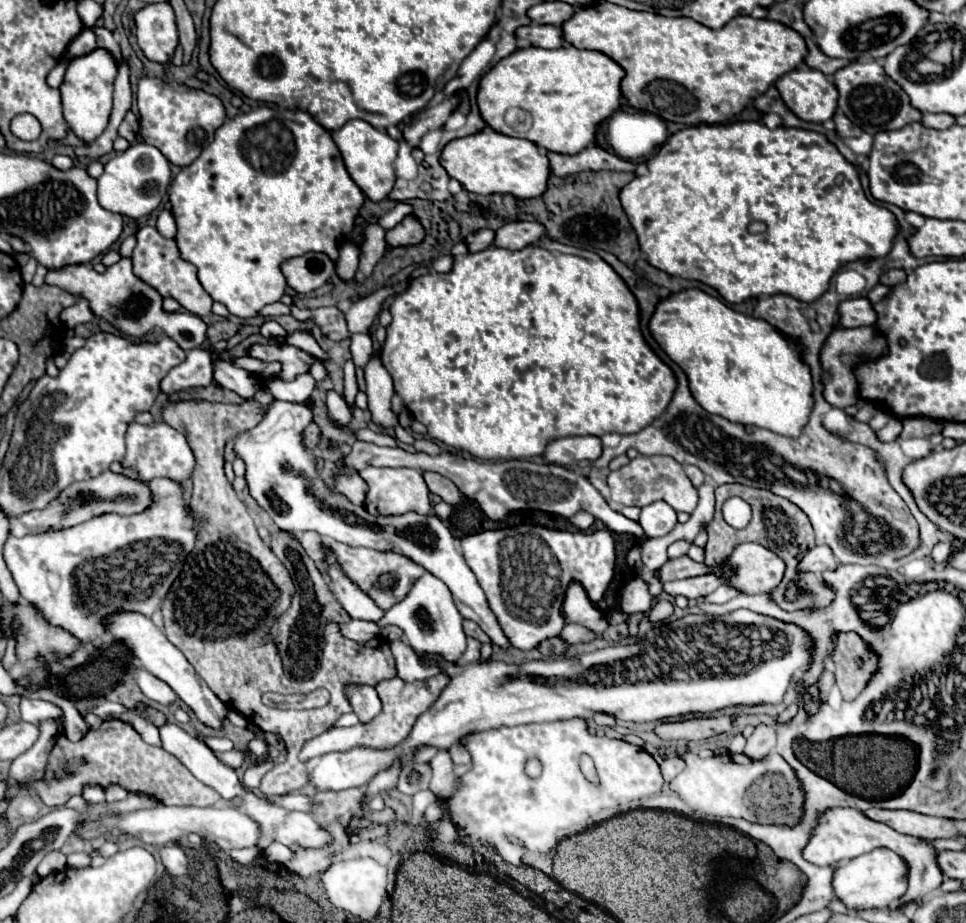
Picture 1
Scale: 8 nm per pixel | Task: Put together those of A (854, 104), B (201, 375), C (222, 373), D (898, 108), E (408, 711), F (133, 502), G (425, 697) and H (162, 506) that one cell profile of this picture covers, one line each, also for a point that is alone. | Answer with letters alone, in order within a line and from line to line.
A D
B
C
E G
F
H

